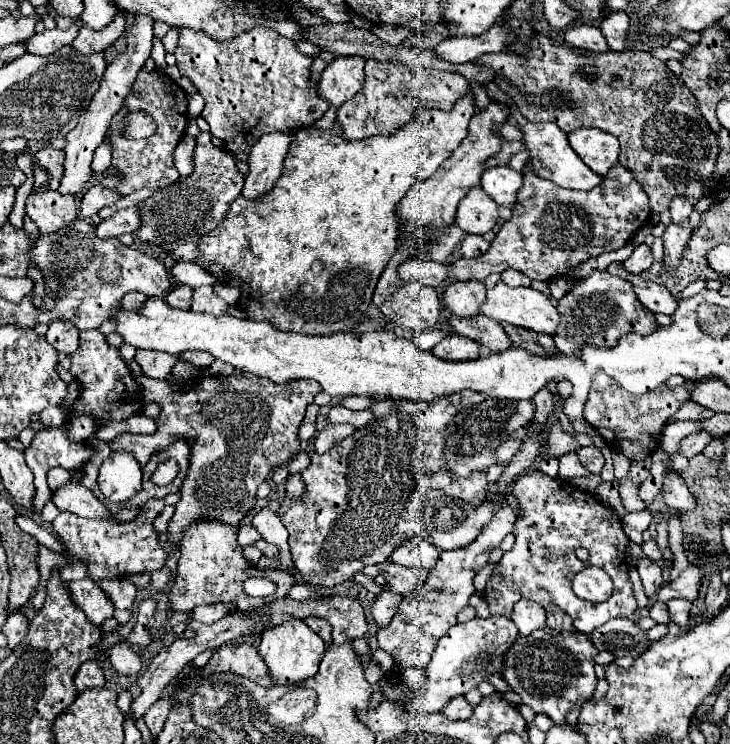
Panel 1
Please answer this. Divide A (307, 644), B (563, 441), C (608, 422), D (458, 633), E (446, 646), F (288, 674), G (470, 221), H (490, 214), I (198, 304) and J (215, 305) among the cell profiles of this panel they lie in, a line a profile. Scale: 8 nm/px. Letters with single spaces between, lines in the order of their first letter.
A F
B
C
D E
G H
I J

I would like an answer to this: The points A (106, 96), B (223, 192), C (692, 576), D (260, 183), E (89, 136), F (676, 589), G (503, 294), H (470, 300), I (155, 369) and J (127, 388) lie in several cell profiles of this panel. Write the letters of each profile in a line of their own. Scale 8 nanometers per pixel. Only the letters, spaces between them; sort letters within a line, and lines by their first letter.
A E
B
C F
D
G
H
I
J

